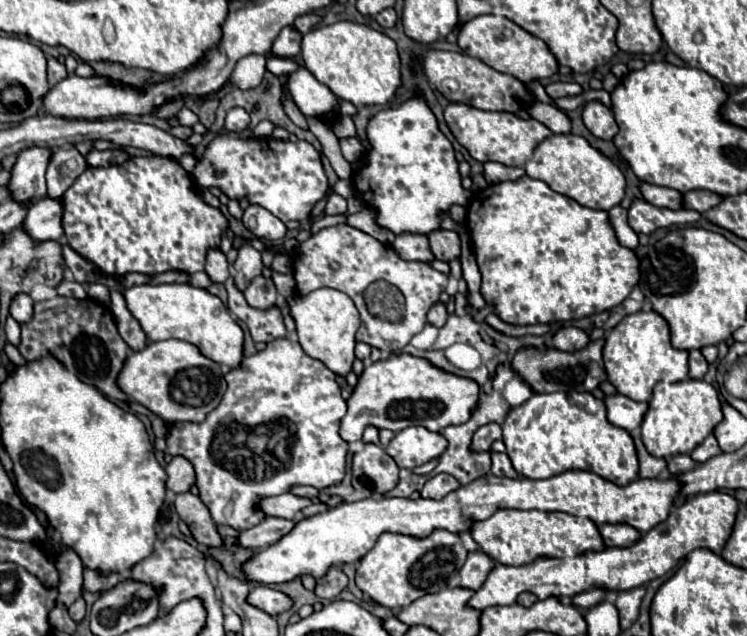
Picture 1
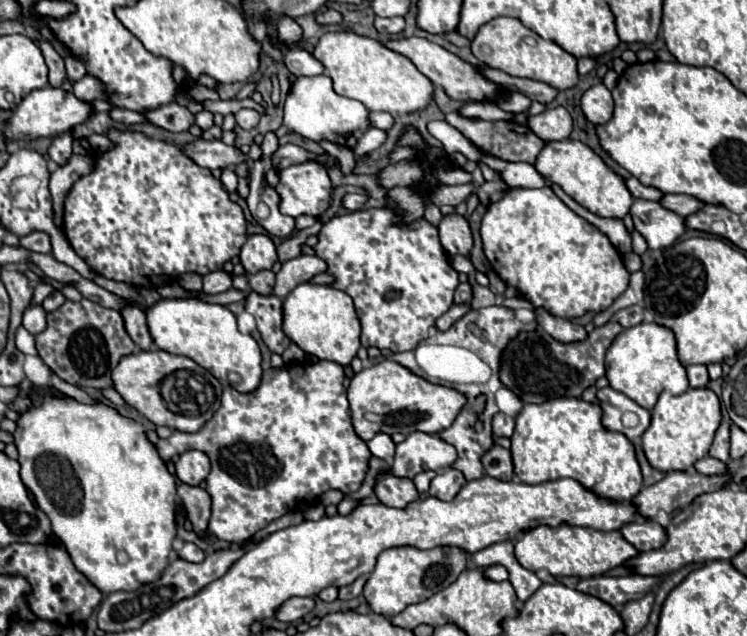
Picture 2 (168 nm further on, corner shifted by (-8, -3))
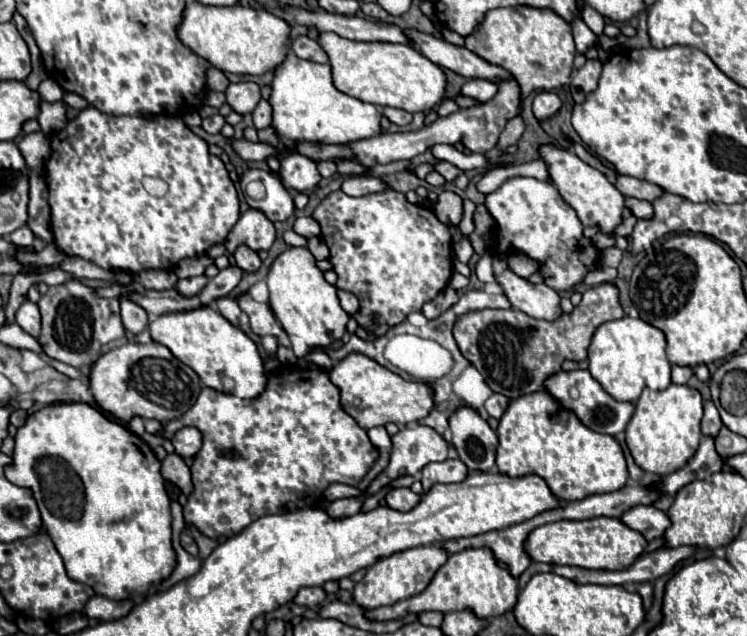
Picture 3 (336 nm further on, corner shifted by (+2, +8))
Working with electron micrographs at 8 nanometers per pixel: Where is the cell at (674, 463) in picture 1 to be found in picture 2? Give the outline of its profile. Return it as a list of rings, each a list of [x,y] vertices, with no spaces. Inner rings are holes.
[[[714,457],[700,459],[694,465],[694,469],[698,473],[702,473],[702,475],[724,475],[724,473],[728,473],[728,465],[724,461],[720,461],[720,459],[714,459]]]

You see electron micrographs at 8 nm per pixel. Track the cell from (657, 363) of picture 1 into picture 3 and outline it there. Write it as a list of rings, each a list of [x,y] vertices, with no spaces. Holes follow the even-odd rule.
[[[624,316],[620,320],[604,322],[594,332],[588,348],[588,364],[590,374],[616,400],[636,402],[644,386],[652,390],[664,390],[670,386],[670,362],[666,358],[664,332],[640,318]]]

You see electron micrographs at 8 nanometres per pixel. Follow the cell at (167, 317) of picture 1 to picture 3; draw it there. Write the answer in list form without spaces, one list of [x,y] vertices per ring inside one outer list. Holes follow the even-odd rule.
[[[212,306],[158,316],[158,320],[152,320],[148,324],[148,330],[154,342],[170,348],[170,352],[180,362],[194,368],[202,382],[214,390],[230,392],[238,398],[254,398],[266,386],[264,364],[256,344]],[[224,378],[232,380],[232,388],[224,386]]]

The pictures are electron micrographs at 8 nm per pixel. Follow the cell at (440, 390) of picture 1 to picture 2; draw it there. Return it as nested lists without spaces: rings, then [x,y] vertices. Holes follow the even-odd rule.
[[[388,359],[372,367],[364,367],[352,377],[348,385],[348,401],[354,429],[364,441],[370,441],[378,433],[408,435],[422,431],[436,435],[454,423],[454,415],[458,415],[462,403],[466,403],[466,399],[462,399],[456,389],[428,383],[426,379]]]

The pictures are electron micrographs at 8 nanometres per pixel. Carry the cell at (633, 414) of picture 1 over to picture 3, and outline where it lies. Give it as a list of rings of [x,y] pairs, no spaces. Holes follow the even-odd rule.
[[[574,370],[574,372],[560,372],[554,374],[546,380],[546,390],[564,406],[576,412],[576,416],[594,432],[602,432],[602,434],[610,434],[616,436],[618,432],[622,432],[628,424],[628,420],[632,418],[634,412],[634,404],[632,402],[620,402],[616,398],[612,398],[598,380],[592,378],[592,374],[588,370]],[[570,390],[574,390],[574,396],[570,394]]]

